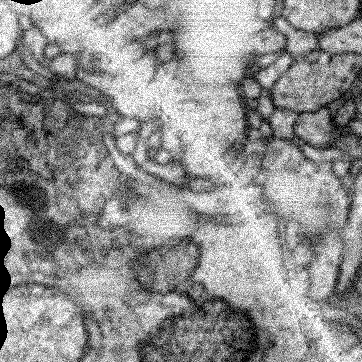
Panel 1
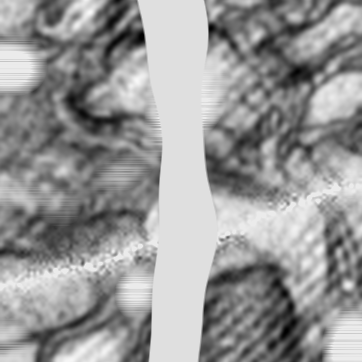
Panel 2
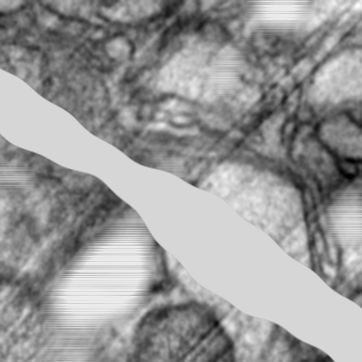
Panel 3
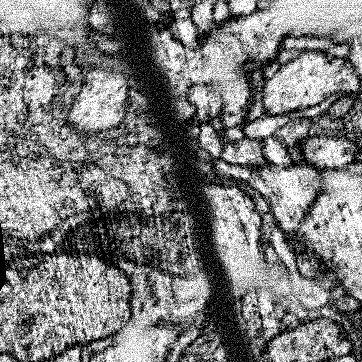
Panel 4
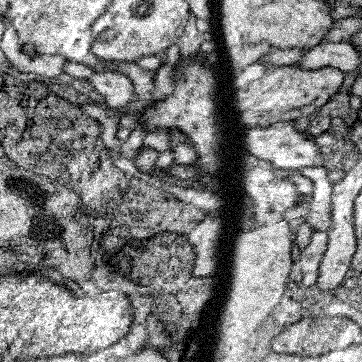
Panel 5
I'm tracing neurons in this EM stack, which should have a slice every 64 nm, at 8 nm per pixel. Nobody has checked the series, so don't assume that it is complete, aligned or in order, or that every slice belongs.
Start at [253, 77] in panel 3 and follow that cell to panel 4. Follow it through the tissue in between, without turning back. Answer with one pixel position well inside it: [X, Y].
[209, 102]

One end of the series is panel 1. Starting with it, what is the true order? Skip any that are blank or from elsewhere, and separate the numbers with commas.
1, 5, 3, 2, 4

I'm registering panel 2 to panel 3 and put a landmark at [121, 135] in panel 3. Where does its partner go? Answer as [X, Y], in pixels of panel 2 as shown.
[74, 153]

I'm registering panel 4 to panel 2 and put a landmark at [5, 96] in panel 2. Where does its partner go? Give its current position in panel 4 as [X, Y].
[96, 95]

